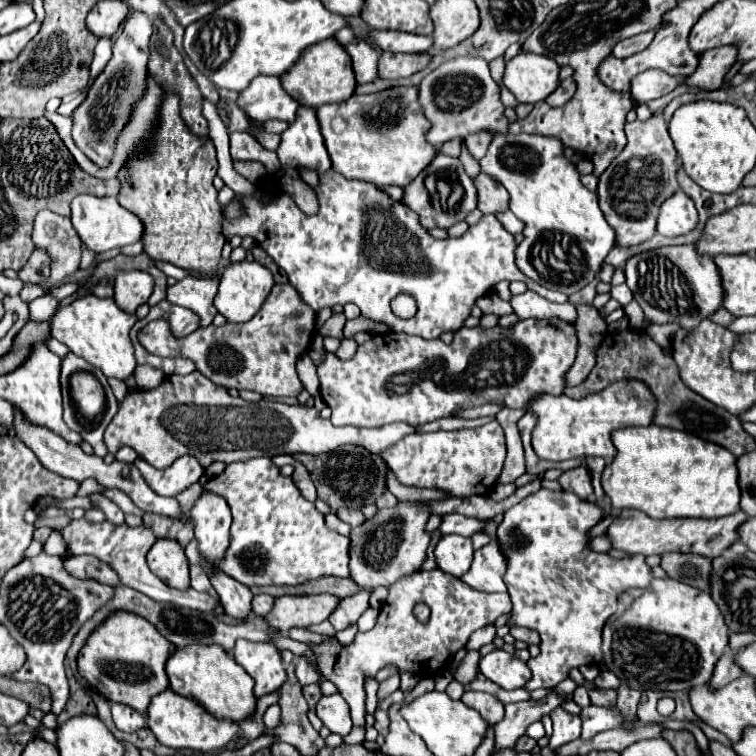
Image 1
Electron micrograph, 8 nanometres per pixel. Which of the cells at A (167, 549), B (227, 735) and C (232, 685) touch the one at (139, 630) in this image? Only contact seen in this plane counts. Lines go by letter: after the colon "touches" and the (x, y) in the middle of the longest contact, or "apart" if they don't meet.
A: apart
B: touches (154, 696)
C: touches (165, 668)

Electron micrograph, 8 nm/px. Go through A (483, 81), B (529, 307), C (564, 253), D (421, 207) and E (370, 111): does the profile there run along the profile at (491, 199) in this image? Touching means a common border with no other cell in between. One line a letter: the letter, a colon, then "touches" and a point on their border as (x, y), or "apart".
A: apart
B: apart
C: touches (500, 183)
D: touches (476, 193)
E: apart

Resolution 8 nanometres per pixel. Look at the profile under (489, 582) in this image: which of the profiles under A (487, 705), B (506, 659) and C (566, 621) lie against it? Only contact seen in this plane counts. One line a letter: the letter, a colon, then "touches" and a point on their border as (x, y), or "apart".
A: apart
B: apart
C: touches (507, 563)

